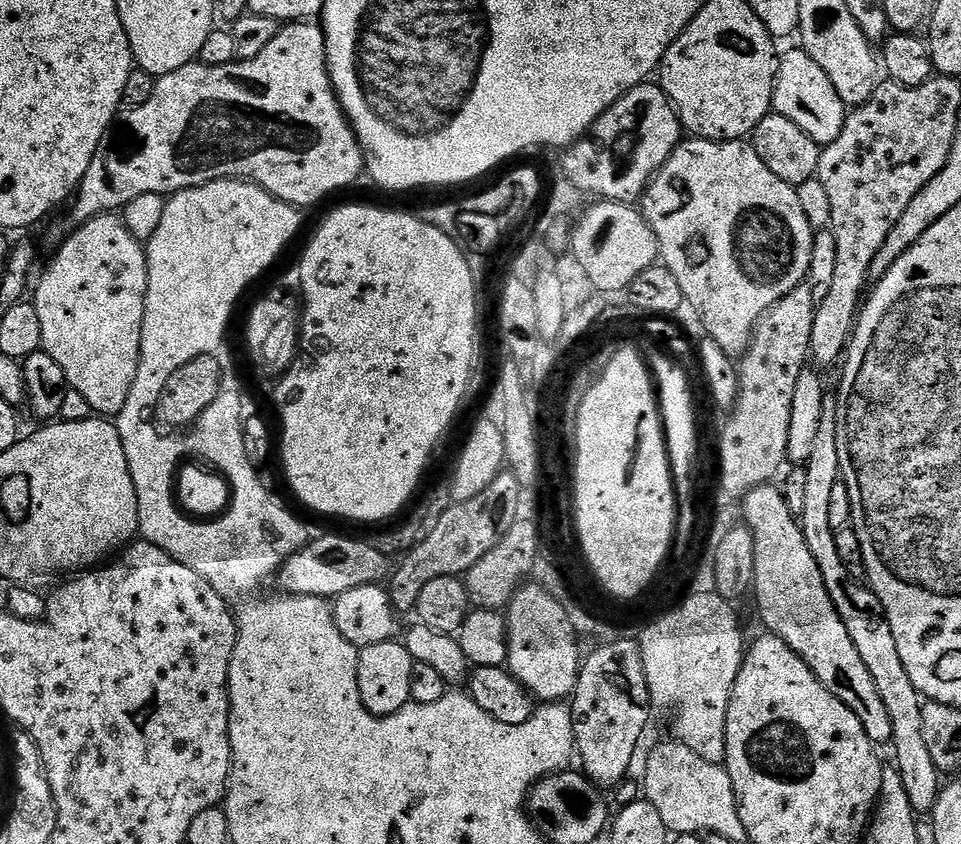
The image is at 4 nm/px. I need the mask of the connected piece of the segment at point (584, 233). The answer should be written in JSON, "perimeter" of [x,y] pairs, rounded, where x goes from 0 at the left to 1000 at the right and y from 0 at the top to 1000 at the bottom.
{"perimeter":[[[621,236],[620,242],[616,242],[608,252],[605,254],[604,261],[598,262],[595,273],[595,283],[593,302],[599,307],[601,316],[608,321],[608,327],[617,336],[619,345],[624,348],[634,348],[633,346],[648,347],[668,325],[668,320],[678,316],[680,313],[687,308],[687,293],[685,282],[681,273],[672,263],[669,250],[658,242],[644,242],[642,237]]]}

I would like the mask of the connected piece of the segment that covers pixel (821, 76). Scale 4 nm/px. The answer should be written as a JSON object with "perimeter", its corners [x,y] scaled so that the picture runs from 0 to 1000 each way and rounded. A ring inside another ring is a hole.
{"perimeter":[[[835,59],[817,60],[813,65],[803,126],[811,136],[822,140],[826,149],[843,159],[843,164],[847,164],[847,168],[854,173],[868,168],[868,164],[876,159],[880,124],[876,116],[872,116],[872,107],[864,102],[860,83],[855,83],[855,78],[851,78],[851,73],[847,73],[847,69],[843,69]]]}

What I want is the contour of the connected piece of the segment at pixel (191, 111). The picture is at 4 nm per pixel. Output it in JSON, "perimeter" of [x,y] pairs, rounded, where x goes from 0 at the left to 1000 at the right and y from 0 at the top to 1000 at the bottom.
{"perimeter":[[[304,26],[292,32],[291,39],[285,45],[285,50],[281,50],[281,55],[277,55],[277,59],[273,59],[273,64],[268,64],[268,69],[246,71],[235,78],[214,78],[207,73],[201,73],[189,78],[189,83],[181,83],[177,88],[165,91],[160,102],[160,111],[156,111],[156,121],[152,121],[143,128],[133,128],[128,137],[124,143],[124,147],[126,146],[125,161],[119,162],[120,160],[118,160],[104,169],[98,187],[94,192],[94,201],[89,201],[82,223],[77,229],[77,236],[73,242],[76,267],[82,268],[100,256],[124,252],[137,236],[145,235],[148,230],[162,230],[174,235],[195,223],[205,223],[224,213],[236,213],[238,211],[270,218],[282,232],[288,232],[291,237],[297,237],[299,242],[305,244],[329,242],[332,237],[339,236],[344,227],[350,227],[353,223],[364,222],[380,203],[379,187],[381,181],[376,175],[375,165],[368,159],[366,146],[362,143],[362,137],[350,114],[345,94],[341,86],[337,36],[329,26]]]}

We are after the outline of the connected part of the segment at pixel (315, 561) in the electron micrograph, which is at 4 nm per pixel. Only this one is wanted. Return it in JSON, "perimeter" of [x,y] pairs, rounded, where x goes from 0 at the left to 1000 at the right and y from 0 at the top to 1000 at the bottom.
{"perimeter":[[[333,635],[322,639],[320,643],[312,649],[297,668],[289,674],[290,700],[301,706],[335,706],[349,709],[360,704],[360,699],[368,699],[368,694],[395,692],[406,682],[405,660],[400,659],[382,640],[365,640],[362,635]]]}

